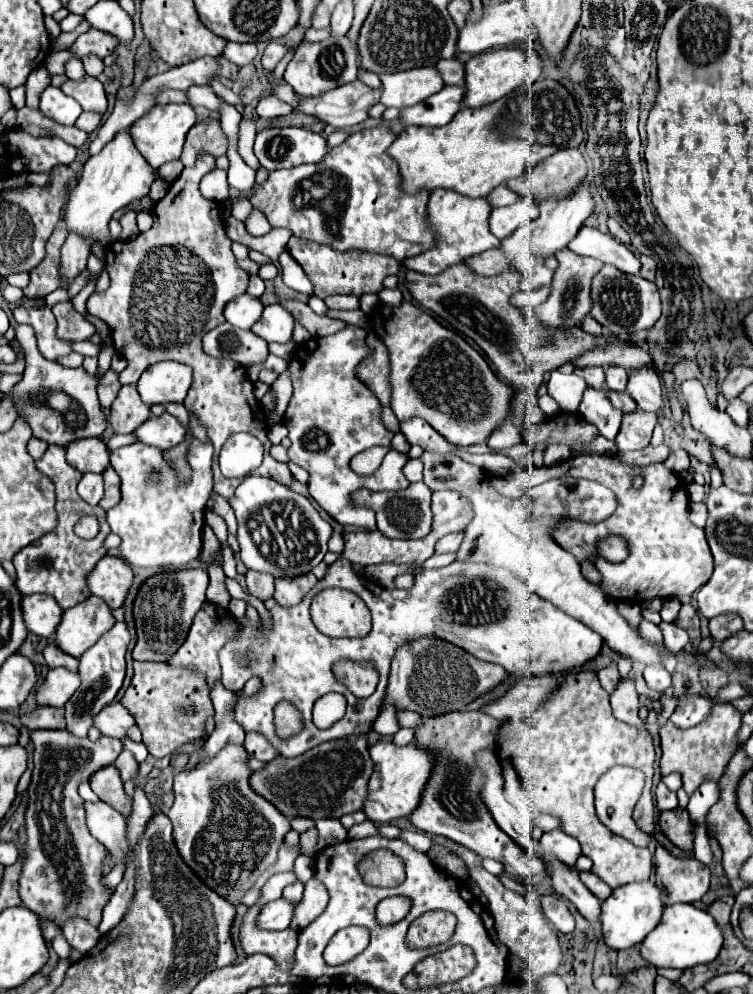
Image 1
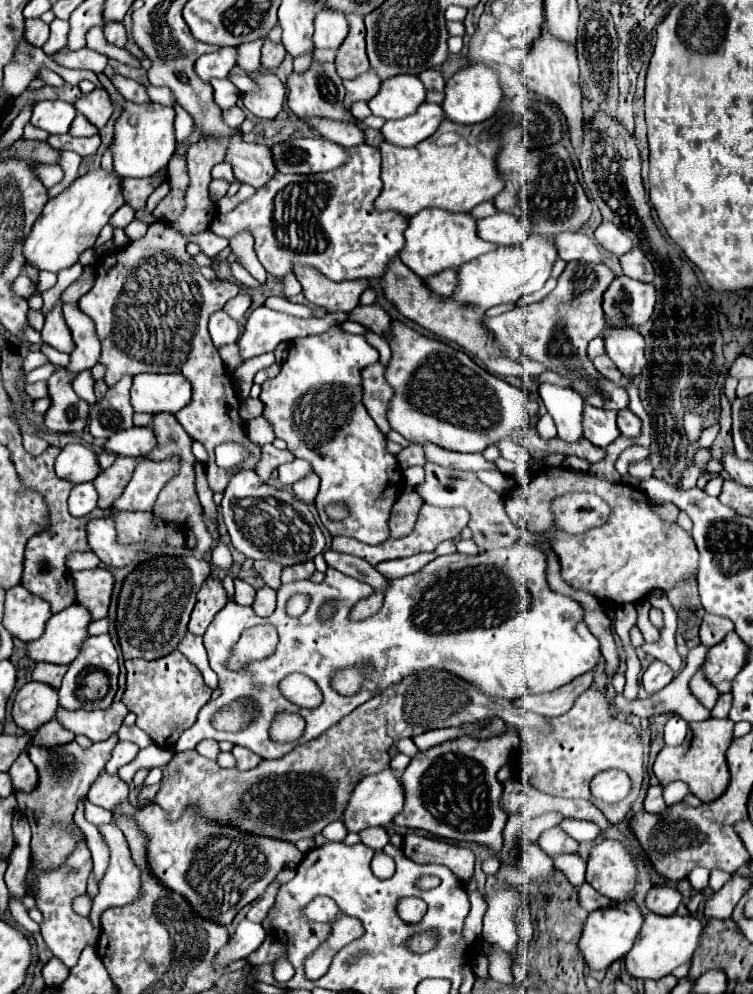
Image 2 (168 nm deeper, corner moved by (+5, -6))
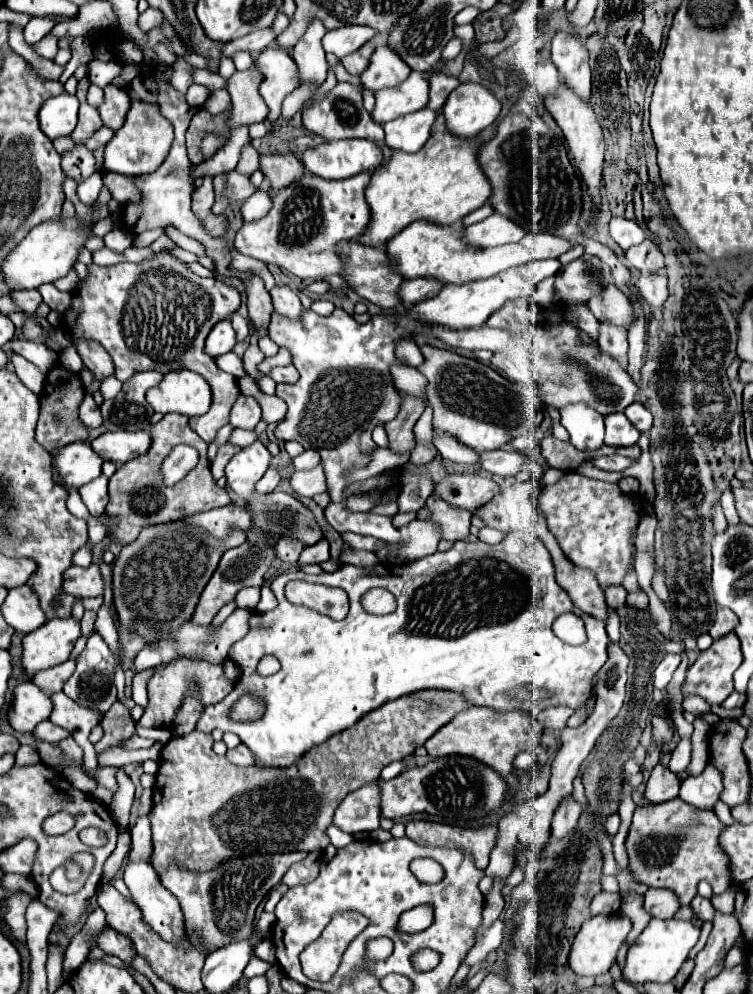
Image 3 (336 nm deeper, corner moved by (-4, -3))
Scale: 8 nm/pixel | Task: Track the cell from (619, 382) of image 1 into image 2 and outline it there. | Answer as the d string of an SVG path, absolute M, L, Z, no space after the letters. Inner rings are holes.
M599 356L599 358L595 358L593 364L595 364L597 372L599 372L601 376L605 376L607 380L611 380L611 382L619 382L619 380L621 380L619 370L617 370L617 366L611 362L609 356Z

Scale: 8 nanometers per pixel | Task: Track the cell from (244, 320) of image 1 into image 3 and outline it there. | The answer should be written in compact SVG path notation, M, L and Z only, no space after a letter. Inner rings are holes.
M224 319L220 323L214 325L214 329L210 331L208 339L206 339L206 353L216 359L218 355L224 355L228 351L232 351L236 345L236 333L232 329L232 323L230 319Z

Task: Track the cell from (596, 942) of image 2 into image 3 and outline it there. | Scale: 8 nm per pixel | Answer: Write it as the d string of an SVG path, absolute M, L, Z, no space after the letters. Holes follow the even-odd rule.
M596 915L596 917L590 917L588 921L582 923L580 931L574 937L574 943L572 943L570 955L568 955L568 967L576 975L586 975L586 977L598 977L598 975L608 973L610 965L616 961L616 953L618 953L622 941L626 939L630 929L632 929L632 923L624 915Z

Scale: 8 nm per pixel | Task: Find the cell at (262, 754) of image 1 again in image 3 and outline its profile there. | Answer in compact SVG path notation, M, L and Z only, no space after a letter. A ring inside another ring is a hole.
M242 743L234 749L228 749L226 751L226 759L232 763L232 765L238 765L238 767L248 767L248 765L254 765L254 759L252 759L252 751L248 751L248 747L244 747Z

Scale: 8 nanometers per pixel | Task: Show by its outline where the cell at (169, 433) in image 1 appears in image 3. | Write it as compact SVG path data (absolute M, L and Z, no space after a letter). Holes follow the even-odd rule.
M118 431L118 433L102 433L96 437L90 447L104 459L116 465L122 465L138 455L144 455L150 447L150 433L146 431Z

